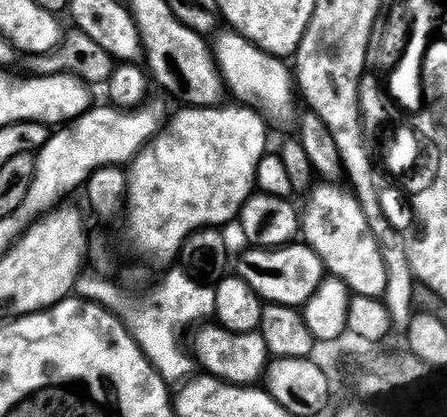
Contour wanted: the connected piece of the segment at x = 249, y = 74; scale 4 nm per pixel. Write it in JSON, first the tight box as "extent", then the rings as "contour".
{"extent":[212,31,295,118],"contour":[[[224,31],[212,42],[213,59],[217,70],[221,73],[226,90],[233,93],[238,102],[260,111],[266,118],[285,117],[293,109],[293,93],[295,97],[295,81],[284,60],[263,52],[259,46],[253,45],[240,33]]]}

